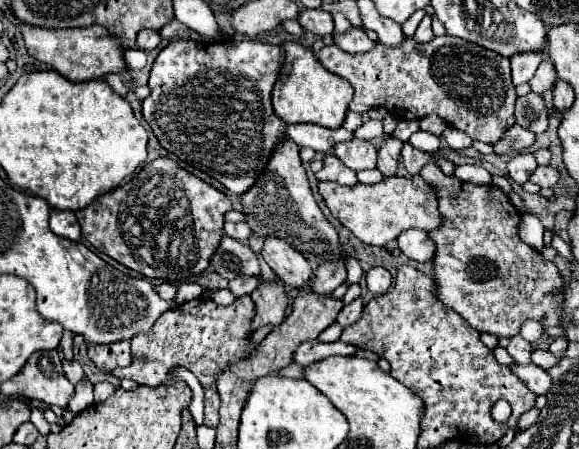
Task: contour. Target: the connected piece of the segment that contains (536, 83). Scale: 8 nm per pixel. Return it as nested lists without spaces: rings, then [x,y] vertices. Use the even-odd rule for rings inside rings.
[[[543,59],[543,63],[539,65],[539,69],[535,71],[533,79],[529,81],[531,85],[531,91],[537,93],[537,95],[543,95],[545,91],[549,91],[553,87],[553,83],[557,81],[557,73],[555,73],[555,67],[551,65],[549,59]]]

